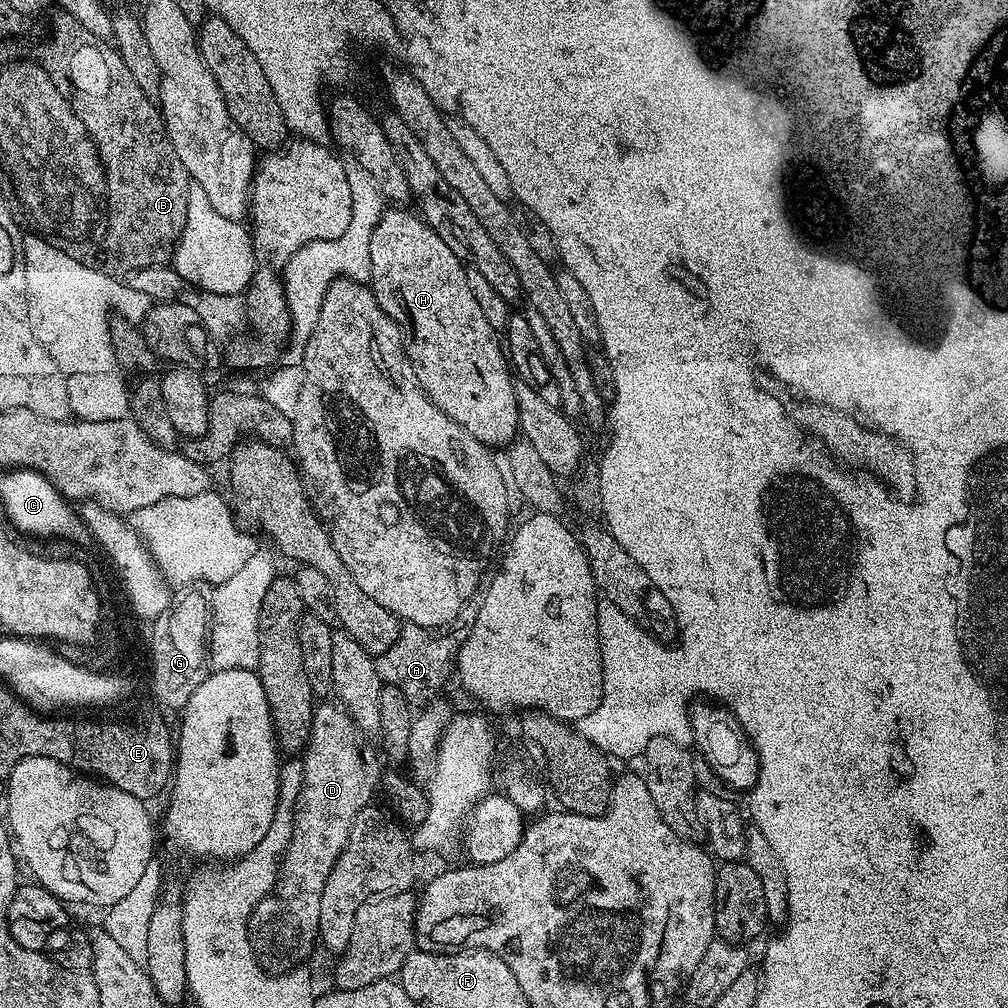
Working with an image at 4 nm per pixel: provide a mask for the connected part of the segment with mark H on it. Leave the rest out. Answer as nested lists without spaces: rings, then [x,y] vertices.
[[[404,210],[392,211],[396,212],[385,211],[372,231],[370,287],[382,310],[393,324],[400,327],[407,367],[418,387],[435,402],[438,410],[458,422],[458,426],[462,426],[462,430],[469,432],[479,444],[507,446],[517,439],[520,426],[514,398],[514,376],[501,337],[486,322],[478,306],[477,292],[470,290],[465,261],[458,255],[457,249],[435,228],[425,224],[423,219],[400,212]]]

